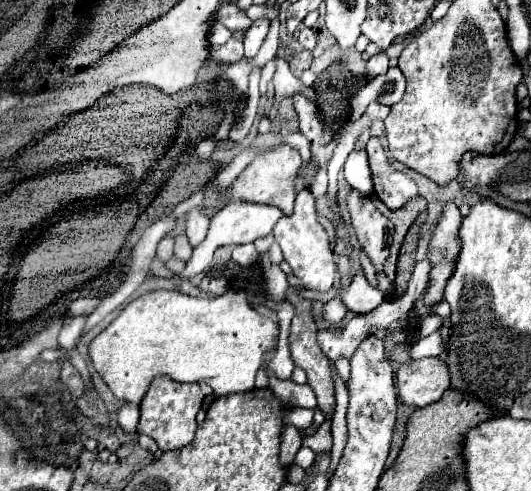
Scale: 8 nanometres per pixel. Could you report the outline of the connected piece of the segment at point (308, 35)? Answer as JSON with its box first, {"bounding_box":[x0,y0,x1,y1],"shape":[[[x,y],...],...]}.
{"bounding_box":[298,27,316,51],"shape":[[[300,27],[300,33],[298,33],[298,41],[304,49],[312,51],[314,45],[316,45],[316,33],[310,29],[310,27]]]}

